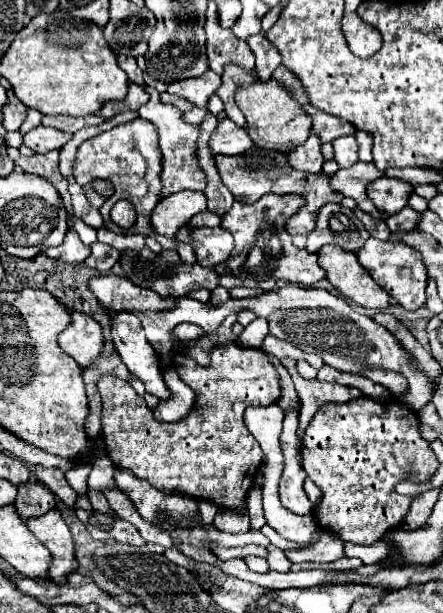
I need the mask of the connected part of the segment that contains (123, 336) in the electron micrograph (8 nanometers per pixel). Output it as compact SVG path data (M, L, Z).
M125 310L113 314L111 336L115 350L119 352L125 366L143 380L149 394L157 396L159 400L165 400L169 396L169 390L161 378L159 358L147 342L143 326L139 326L139 318Z

